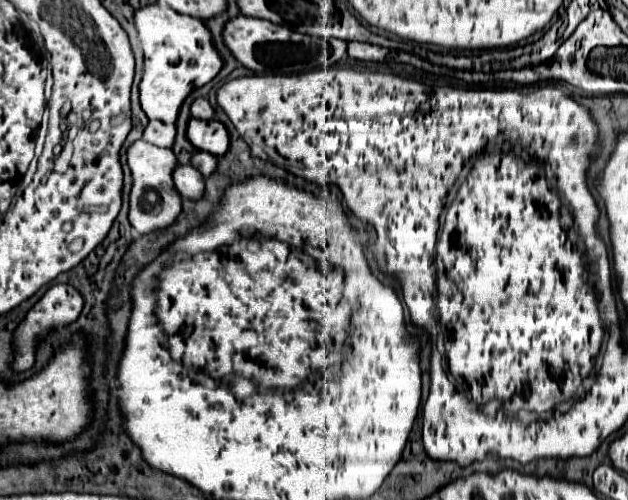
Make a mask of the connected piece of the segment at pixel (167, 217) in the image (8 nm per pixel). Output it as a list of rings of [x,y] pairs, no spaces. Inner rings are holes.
[[[137,140],[127,152],[127,164],[133,174],[133,188],[129,194],[129,202],[131,202],[129,222],[137,230],[137,234],[149,234],[153,230],[175,224],[177,216],[181,214],[183,198],[173,184],[173,172],[179,166],[173,150],[153,146],[145,140]]]

